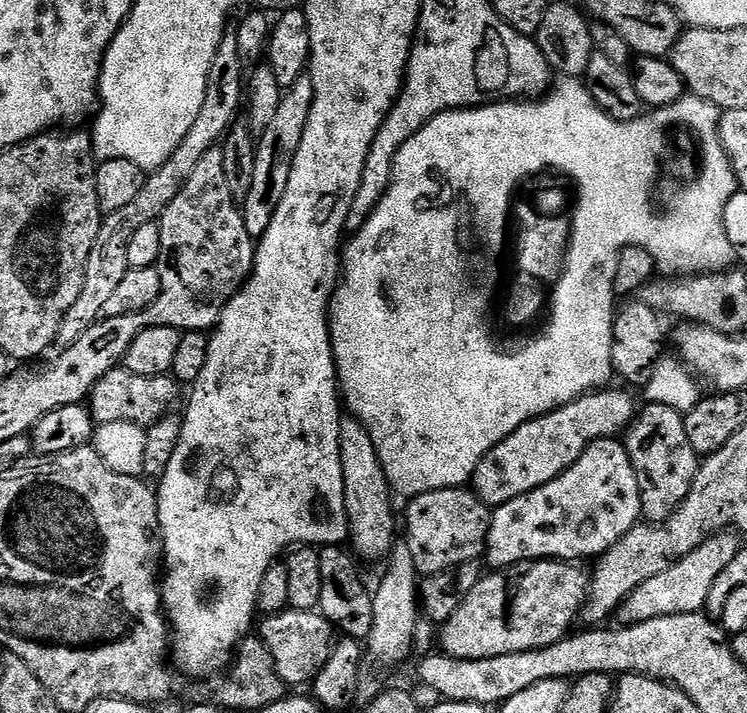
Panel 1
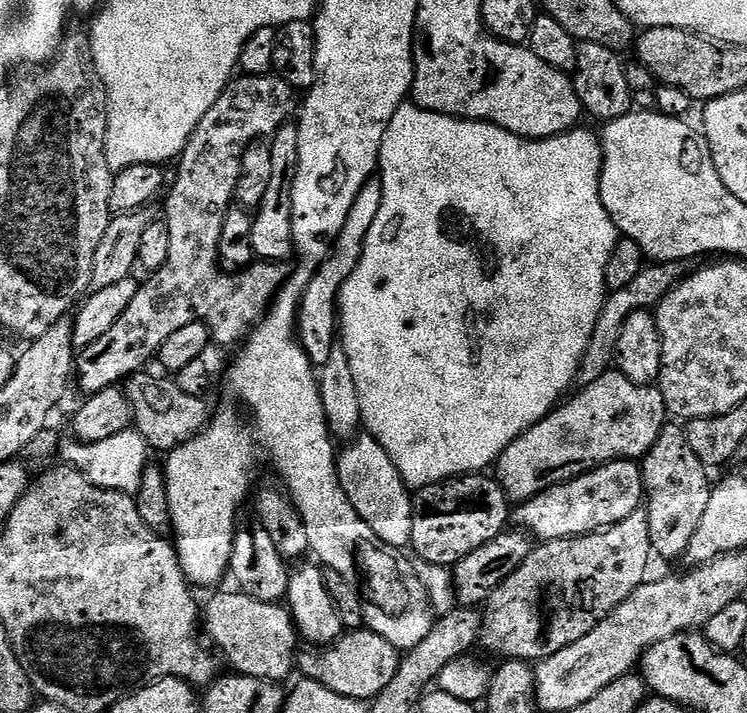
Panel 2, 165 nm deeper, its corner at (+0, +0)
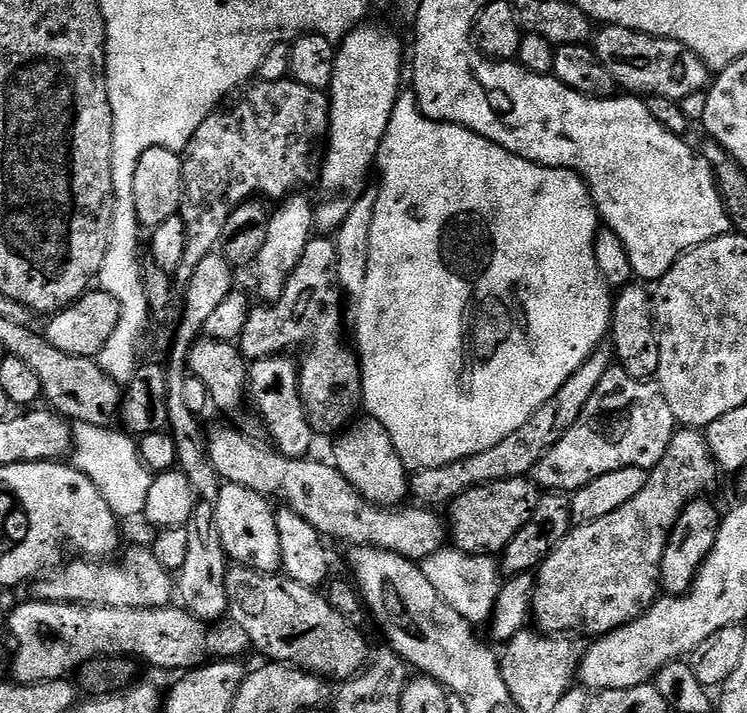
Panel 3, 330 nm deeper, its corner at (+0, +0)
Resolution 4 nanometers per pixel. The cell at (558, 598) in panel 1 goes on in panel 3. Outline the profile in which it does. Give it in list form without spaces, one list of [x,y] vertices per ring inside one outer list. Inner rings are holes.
[[[681,427],[635,498],[606,518],[577,523],[535,569],[531,615],[535,627],[549,634],[581,632],[599,638],[643,616],[662,592],[660,563],[674,522],[691,500],[715,486],[716,476],[716,460],[703,431]]]

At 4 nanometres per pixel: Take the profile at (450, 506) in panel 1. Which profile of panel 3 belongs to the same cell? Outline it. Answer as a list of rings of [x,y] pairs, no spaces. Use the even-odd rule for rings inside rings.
[[[523,476],[468,488],[446,508],[446,527],[451,543],[460,551],[475,556],[503,553],[514,534],[530,522],[534,510],[540,505],[541,495],[541,489]]]

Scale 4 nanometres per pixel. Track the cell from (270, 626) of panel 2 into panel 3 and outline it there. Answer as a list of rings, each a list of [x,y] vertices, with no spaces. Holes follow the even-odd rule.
[[[29,598],[8,616],[8,636],[16,647],[12,652],[11,679],[17,684],[63,680],[89,660],[100,657],[138,656],[156,668],[191,670],[213,660],[235,660],[243,657],[244,651],[249,651],[248,635],[242,626],[231,622],[216,622],[209,626],[191,616],[187,608],[172,607],[119,608],[105,604],[59,604]]]

